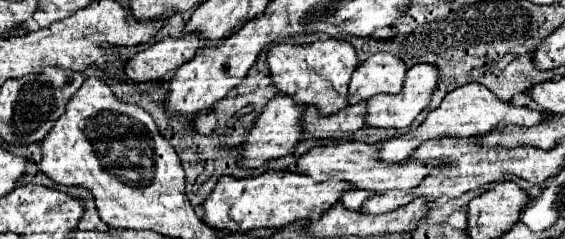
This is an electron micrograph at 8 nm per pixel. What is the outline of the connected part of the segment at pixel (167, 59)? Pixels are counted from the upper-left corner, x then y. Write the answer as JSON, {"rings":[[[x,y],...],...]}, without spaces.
{"rings":[[[184,34],[182,38],[166,38],[144,52],[138,52],[124,66],[124,76],[134,84],[168,80],[178,66],[194,58],[196,50],[204,46],[204,40],[196,34]]]}

